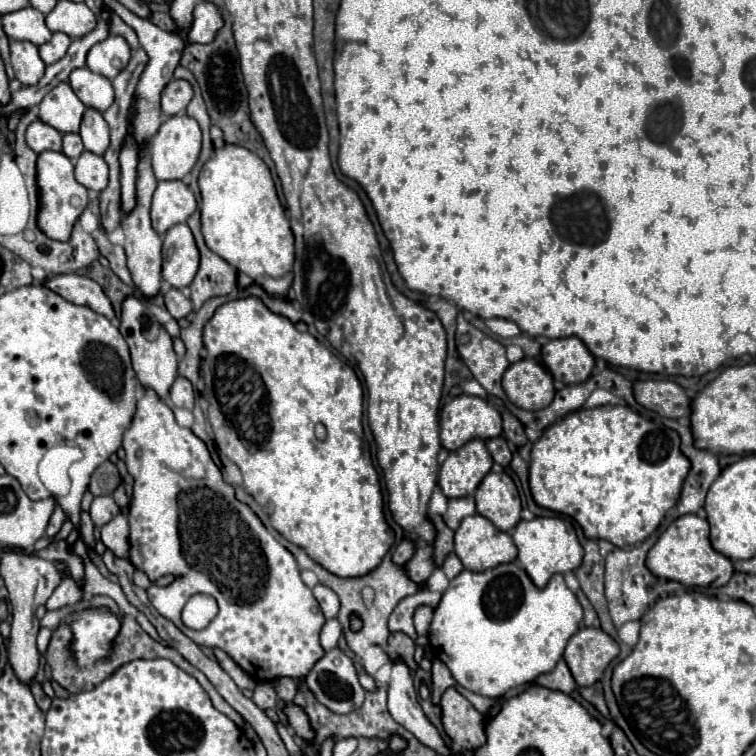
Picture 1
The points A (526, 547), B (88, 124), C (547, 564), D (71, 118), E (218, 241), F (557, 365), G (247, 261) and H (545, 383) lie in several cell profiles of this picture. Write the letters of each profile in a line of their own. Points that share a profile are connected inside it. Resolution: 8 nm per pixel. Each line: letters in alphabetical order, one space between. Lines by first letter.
A C
B
D
E G
F
H

